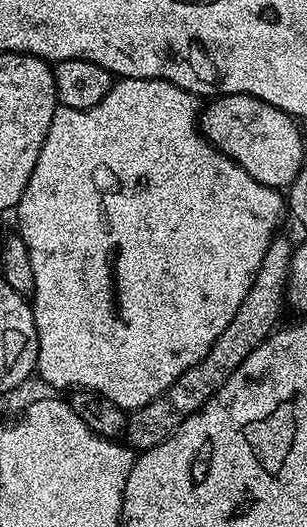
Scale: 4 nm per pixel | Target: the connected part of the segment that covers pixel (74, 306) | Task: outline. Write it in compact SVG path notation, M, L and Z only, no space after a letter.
M118 78L111 83L110 92L88 110L58 107L56 114L52 114L52 126L48 126L48 138L44 138L44 150L40 150L40 158L36 158L36 170L32 170L32 178L28 178L28 186L22 191L16 209L17 231L24 246L28 246L28 258L32 258L32 307L38 335L36 376L50 388L94 392L124 410L148 406L148 402L164 394L184 370L196 366L196 362L212 350L212 342L224 334L224 326L236 318L236 310L240 310L244 294L252 290L260 262L264 262L264 254L268 254L268 246L279 231L282 212L284 216L287 208L279 189L256 182L248 170L210 145L200 127L199 97L172 82Z

